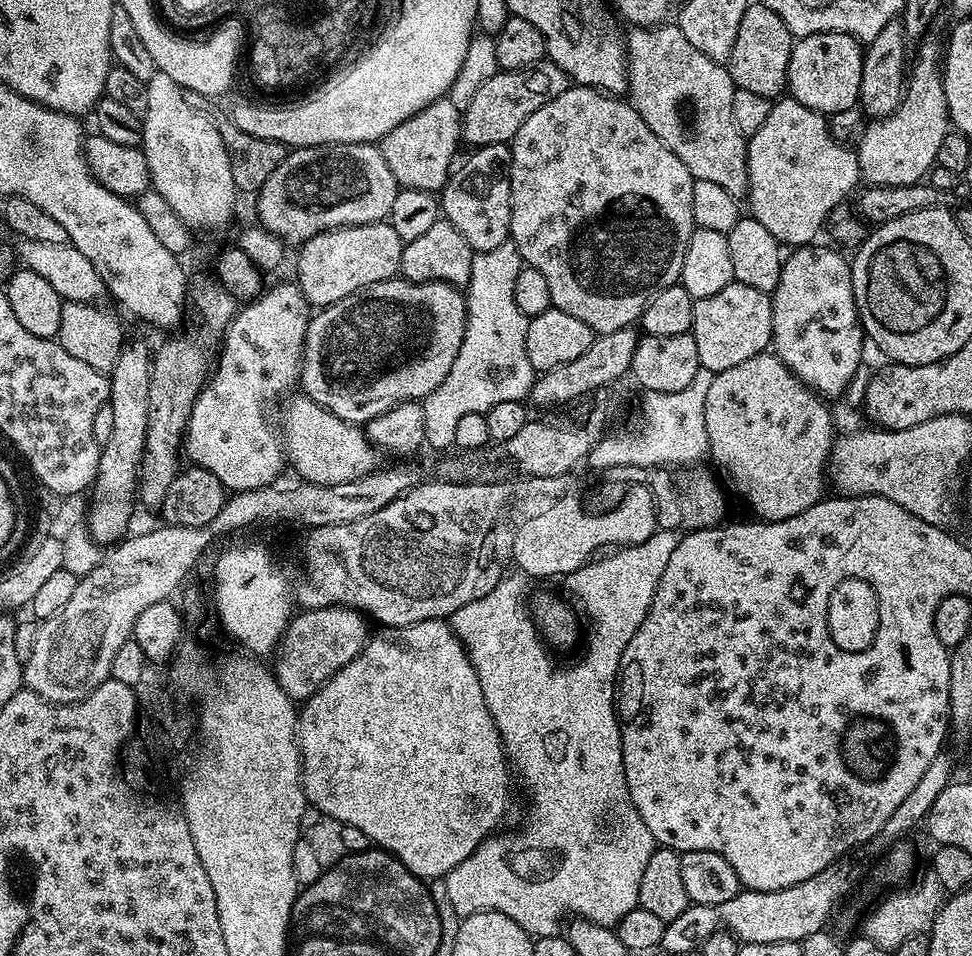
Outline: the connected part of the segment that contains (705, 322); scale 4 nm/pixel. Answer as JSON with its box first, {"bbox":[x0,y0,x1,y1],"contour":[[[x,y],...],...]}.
{"bbox":[692,283,772,373],"contour":[[[730,283],[718,294],[710,294],[710,298],[696,301],[694,318],[692,319],[692,337],[698,342],[698,358],[700,367],[718,373],[730,370],[730,366],[738,366],[746,362],[746,358],[754,358],[759,352],[765,351],[772,342],[772,298],[762,290],[754,290],[754,286]]]}

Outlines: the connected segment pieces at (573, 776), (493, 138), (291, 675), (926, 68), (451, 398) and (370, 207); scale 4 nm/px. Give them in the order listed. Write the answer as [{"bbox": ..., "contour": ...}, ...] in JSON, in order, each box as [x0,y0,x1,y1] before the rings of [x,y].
[{"bbox":[443,530,677,938],"contour":[[[657,530],[648,541],[632,547],[621,547],[611,553],[613,556],[608,556],[605,560],[597,559],[595,562],[589,562],[580,571],[567,577],[566,582],[568,582],[569,590],[580,599],[581,605],[579,604],[579,607],[582,612],[582,607],[584,607],[585,613],[583,612],[583,615],[586,620],[586,615],[588,615],[588,620],[592,623],[592,629],[589,632],[587,629],[586,632],[588,649],[585,650],[584,657],[577,664],[568,664],[565,668],[556,668],[555,662],[552,661],[551,654],[553,655],[553,653],[550,651],[544,637],[541,636],[540,629],[536,626],[533,613],[530,611],[530,604],[528,608],[527,583],[529,581],[523,575],[505,575],[494,586],[494,590],[490,590],[490,594],[486,594],[474,602],[466,602],[466,606],[462,606],[462,610],[454,610],[454,614],[450,617],[452,633],[455,634],[457,641],[463,644],[468,659],[472,661],[474,670],[478,674],[478,686],[482,686],[482,698],[486,698],[486,710],[490,710],[490,718],[494,718],[494,722],[498,726],[500,740],[504,743],[504,752],[509,758],[519,783],[521,780],[524,783],[525,790],[532,795],[532,805],[528,808],[528,825],[521,832],[501,831],[499,834],[489,836],[488,839],[483,840],[477,846],[474,854],[470,854],[470,858],[466,858],[466,862],[458,862],[458,866],[454,866],[454,870],[450,870],[448,875],[443,877],[446,882],[446,894],[450,894],[450,906],[454,906],[454,910],[461,918],[473,916],[479,912],[506,914],[506,918],[510,918],[515,924],[522,926],[524,932],[535,938],[537,936],[557,935],[561,931],[566,918],[579,918],[589,920],[595,924],[615,926],[623,916],[630,914],[630,910],[638,907],[642,873],[646,870],[646,862],[650,862],[650,854],[656,851],[658,845],[656,839],[650,834],[646,822],[642,822],[642,818],[636,813],[628,799],[628,787],[624,781],[624,763],[622,762],[620,721],[616,714],[616,685],[620,674],[622,654],[626,650],[626,646],[630,646],[630,638],[634,638],[638,626],[642,626],[642,622],[650,610],[650,604],[654,602],[654,594],[658,582],[662,578],[662,570],[666,570],[666,562],[670,562],[670,554],[674,554],[677,539],[677,533]]]},{"bbox":[462,58,570,149],"contour":[[[547,58],[539,60],[526,70],[498,70],[482,86],[478,86],[473,101],[462,112],[462,140],[473,149],[491,144],[508,144],[518,134],[522,122],[534,114],[546,102],[558,98],[570,87],[568,76],[554,61]]]},{"bbox":[274,606,369,702],"contour":[[[326,606],[325,608],[305,608],[297,611],[288,622],[284,637],[276,646],[274,678],[282,690],[294,702],[309,700],[328,679],[346,662],[350,662],[362,651],[369,638],[369,621],[356,608]]]},{"bbox":[855,38,950,186],"contour":[[[924,38],[919,41],[916,56],[906,74],[904,99],[890,116],[877,119],[860,136],[860,148],[855,149],[860,163],[861,177],[872,186],[906,186],[921,183],[933,168],[937,167],[938,157],[949,139],[950,119],[947,98],[944,93],[944,74],[942,71],[942,44],[936,40]]]},{"bbox":[422,243,538,448],"contour":[[[514,243],[494,246],[494,250],[477,252],[472,257],[470,266],[470,282],[466,285],[466,303],[468,305],[468,321],[462,338],[462,346],[458,350],[458,358],[454,366],[450,366],[450,374],[422,402],[424,405],[424,421],[427,447],[449,448],[454,445],[454,428],[458,426],[466,414],[488,412],[490,406],[498,406],[498,402],[514,402],[524,400],[532,391],[532,384],[538,373],[530,366],[530,358],[526,358],[526,330],[529,317],[518,310],[514,303],[514,281],[518,279],[518,270],[522,266],[520,251]]]},{"bbox":[255,143,397,246],"contour":[[[375,143],[292,148],[255,197],[255,219],[278,239],[299,246],[335,228],[387,221],[397,191],[394,174],[390,174],[390,166],[386,166],[386,158],[382,158]]]}]

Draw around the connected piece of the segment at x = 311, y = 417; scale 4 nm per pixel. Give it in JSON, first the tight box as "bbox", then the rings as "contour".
{"bbox":[282,395,378,486],"contour":[[[296,395],[287,401],[289,404],[284,408],[282,443],[287,463],[300,475],[297,477],[301,481],[334,486],[342,482],[354,482],[366,474],[377,471],[378,449],[369,440],[367,431],[363,427],[330,414],[330,410],[318,406],[318,402],[314,402],[308,396]]]}

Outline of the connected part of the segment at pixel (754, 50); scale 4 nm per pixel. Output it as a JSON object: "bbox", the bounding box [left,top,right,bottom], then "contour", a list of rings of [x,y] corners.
{"bbox":[726,2,793,97],"contour":[[[763,2],[749,3],[746,14],[742,14],[738,38],[734,38],[734,50],[726,65],[733,84],[742,90],[751,90],[753,94],[779,97],[788,87],[788,63],[793,43],[792,32],[786,22],[774,14],[774,10],[767,8]]]}

